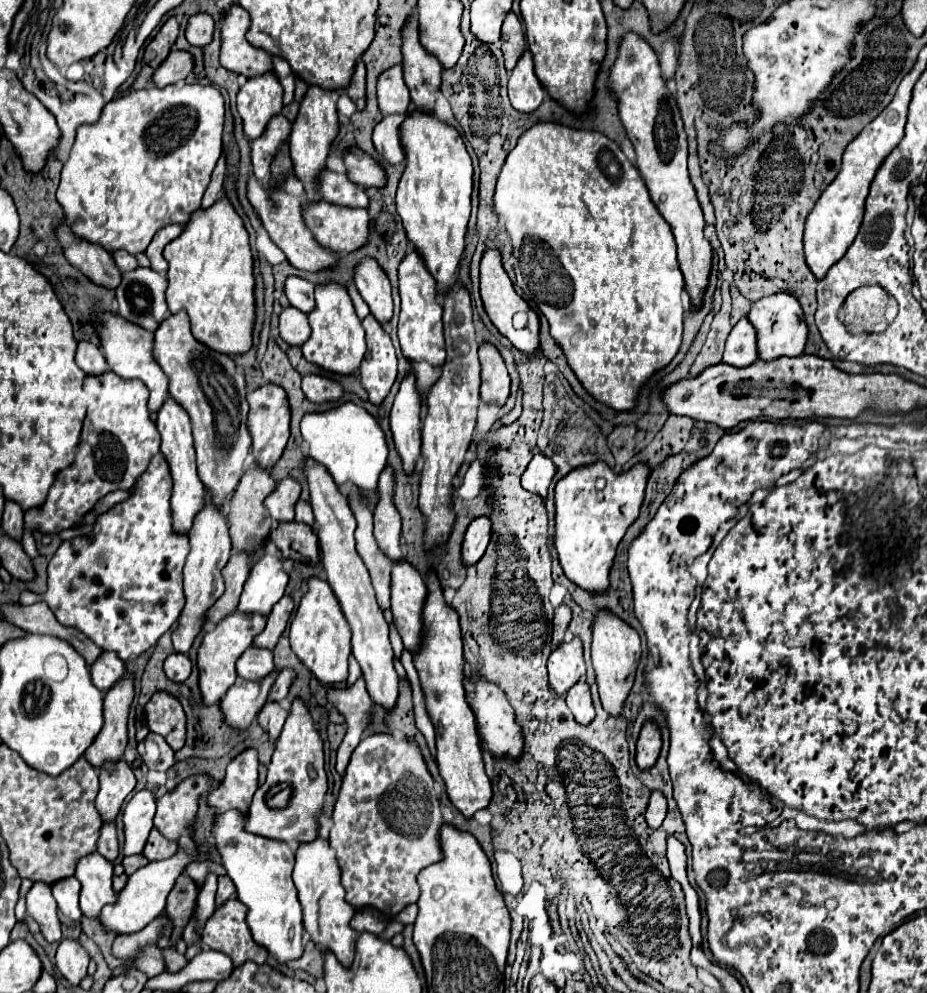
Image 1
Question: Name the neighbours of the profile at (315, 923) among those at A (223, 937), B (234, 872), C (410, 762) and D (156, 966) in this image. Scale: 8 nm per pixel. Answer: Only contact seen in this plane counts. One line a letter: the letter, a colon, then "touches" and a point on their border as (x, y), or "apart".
A: apart
B: touches (296, 888)
C: touches (340, 875)
D: apart

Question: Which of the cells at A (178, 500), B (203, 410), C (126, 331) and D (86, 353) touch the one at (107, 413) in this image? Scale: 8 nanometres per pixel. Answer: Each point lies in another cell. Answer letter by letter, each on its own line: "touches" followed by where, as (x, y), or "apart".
A: touches (159, 436)
B: apart
C: touches (137, 379)
D: touches (96, 375)

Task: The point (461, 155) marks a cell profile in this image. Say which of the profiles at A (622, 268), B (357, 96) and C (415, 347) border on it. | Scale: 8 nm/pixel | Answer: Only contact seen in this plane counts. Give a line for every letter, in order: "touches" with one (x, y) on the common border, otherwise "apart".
A: apart
B: apart
C: touches (427, 268)

